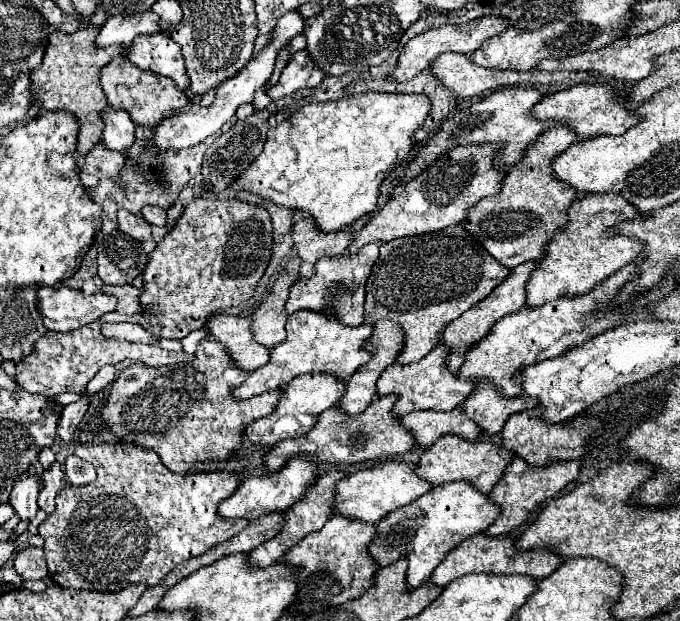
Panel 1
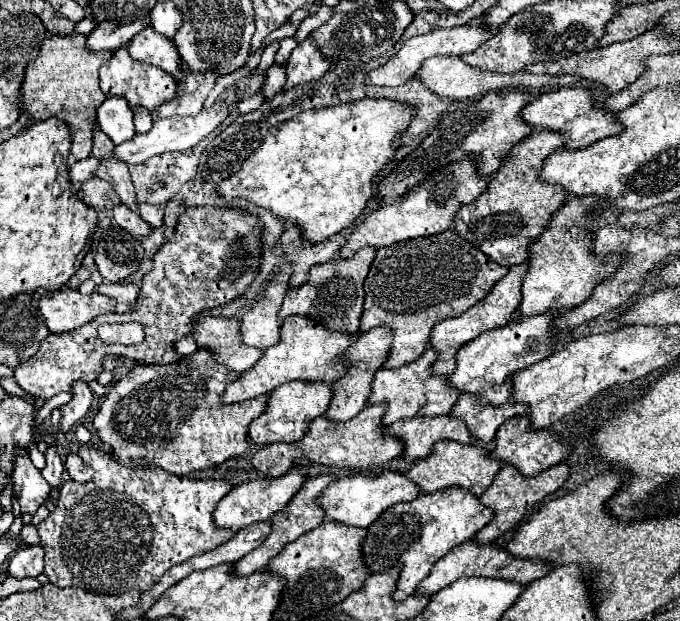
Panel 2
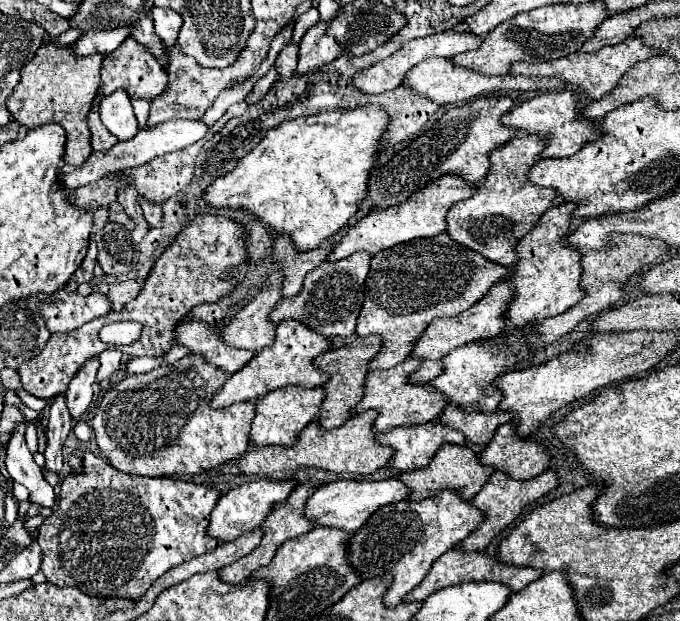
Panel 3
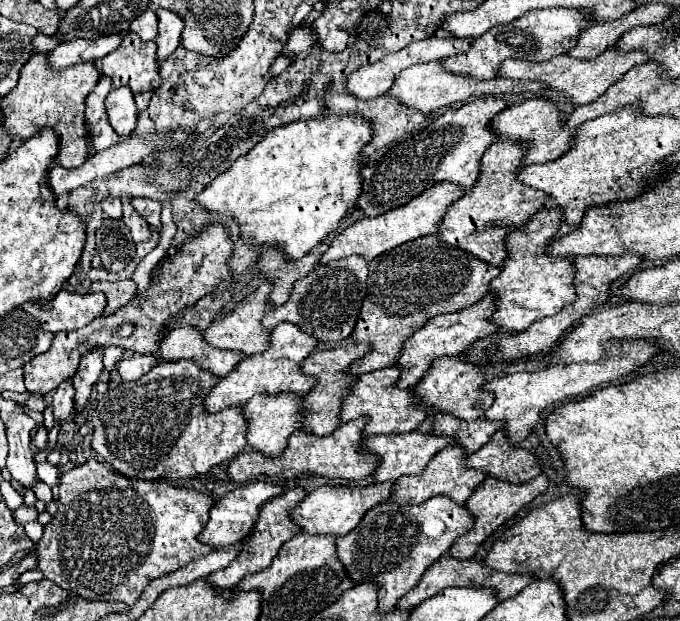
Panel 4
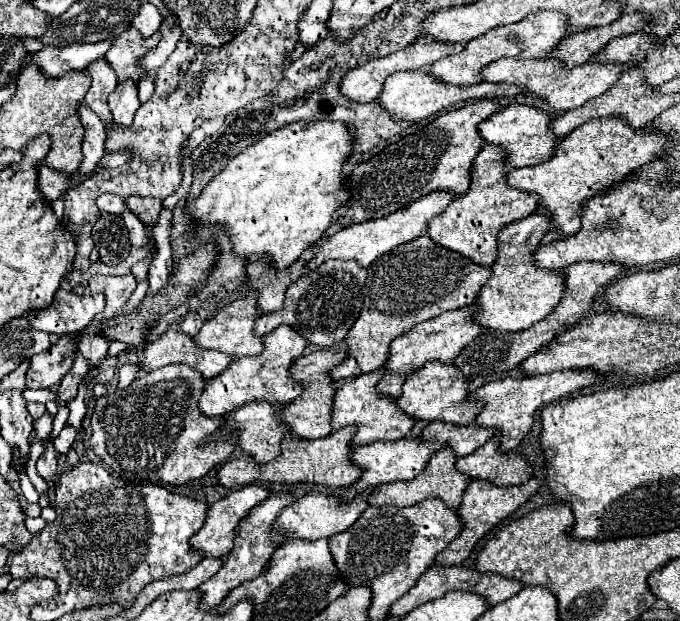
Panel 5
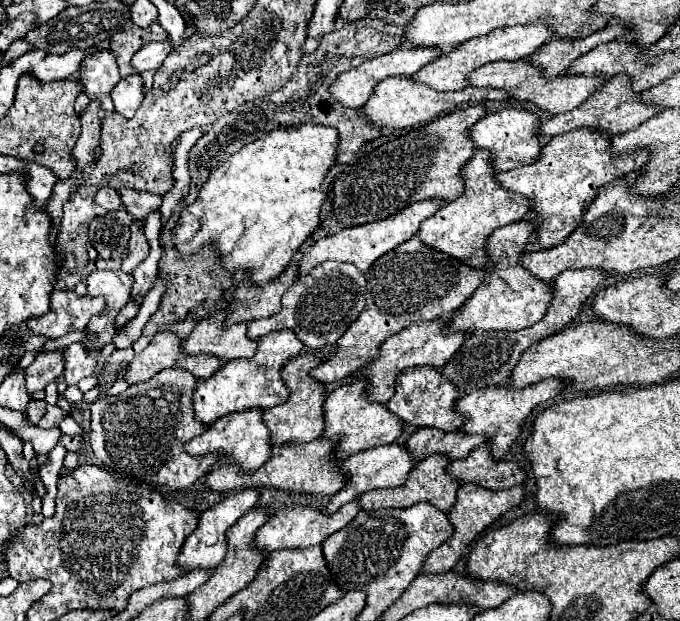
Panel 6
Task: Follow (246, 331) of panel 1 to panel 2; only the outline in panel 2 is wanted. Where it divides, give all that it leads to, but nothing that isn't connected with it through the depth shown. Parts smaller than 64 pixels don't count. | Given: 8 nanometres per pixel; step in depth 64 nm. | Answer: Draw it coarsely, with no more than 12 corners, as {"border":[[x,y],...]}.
{"border":[[202,316],[192,330],[198,346],[234,372],[264,354],[240,340],[240,320]]}

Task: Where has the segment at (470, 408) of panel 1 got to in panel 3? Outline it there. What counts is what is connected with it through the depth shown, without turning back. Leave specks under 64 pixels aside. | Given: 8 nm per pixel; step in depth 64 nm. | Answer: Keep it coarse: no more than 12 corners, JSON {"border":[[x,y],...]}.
{"border":[[448,408],[440,420],[484,446],[496,428],[512,420],[508,412],[460,412]]}

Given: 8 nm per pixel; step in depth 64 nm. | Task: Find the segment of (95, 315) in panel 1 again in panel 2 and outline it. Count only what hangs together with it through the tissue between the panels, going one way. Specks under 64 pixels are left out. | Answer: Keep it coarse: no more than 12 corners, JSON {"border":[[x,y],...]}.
{"border":[[68,286],[32,294],[50,332],[70,332],[108,314],[116,300]]}

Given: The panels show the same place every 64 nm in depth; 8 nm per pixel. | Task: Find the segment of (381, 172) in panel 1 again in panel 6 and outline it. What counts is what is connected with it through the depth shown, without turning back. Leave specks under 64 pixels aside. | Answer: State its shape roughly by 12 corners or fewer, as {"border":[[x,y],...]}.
{"border":[[294,124],[210,174],[174,228],[256,284],[322,222],[336,128]]}

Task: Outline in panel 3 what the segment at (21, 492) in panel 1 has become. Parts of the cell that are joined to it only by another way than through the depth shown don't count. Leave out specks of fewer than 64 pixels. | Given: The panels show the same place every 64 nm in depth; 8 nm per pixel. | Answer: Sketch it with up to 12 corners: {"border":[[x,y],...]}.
{"border":[[18,424],[6,452],[14,482],[28,490],[28,500],[52,508],[54,488],[34,462]]}

